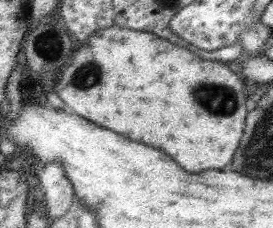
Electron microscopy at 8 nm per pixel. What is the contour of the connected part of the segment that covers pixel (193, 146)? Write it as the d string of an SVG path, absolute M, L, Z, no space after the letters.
M111 26L92 33L84 44L79 45L79 49L73 51L72 55L71 63L62 67L61 79L54 87L54 91L64 101L67 109L85 119L89 119L89 121L93 121L93 123L97 123L97 125L101 125L101 127L113 129L113 131L117 131L121 135L127 135L133 141L141 141L145 145L153 145L155 149L161 149L161 151L165 149L165 153L171 155L185 171L191 171L191 173L199 173L199 171L207 171L209 169L219 171L231 164L235 149L239 147L239 139L241 139L241 135L244 133L243 127L245 127L246 115L248 113L247 106L245 106L247 92L244 89L241 75L234 73L224 63L203 60L192 51L179 47L154 33L141 32L121 26Z

